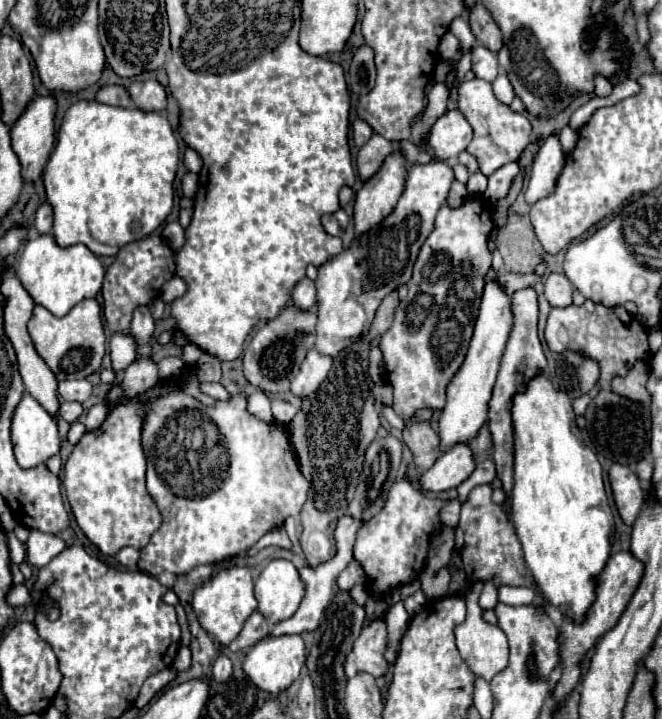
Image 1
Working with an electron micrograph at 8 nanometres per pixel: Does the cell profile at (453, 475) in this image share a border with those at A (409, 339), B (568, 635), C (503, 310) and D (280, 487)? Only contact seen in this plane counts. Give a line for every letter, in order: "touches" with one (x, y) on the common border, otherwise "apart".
A: apart
B: apart
C: touches (454, 445)
D: apart

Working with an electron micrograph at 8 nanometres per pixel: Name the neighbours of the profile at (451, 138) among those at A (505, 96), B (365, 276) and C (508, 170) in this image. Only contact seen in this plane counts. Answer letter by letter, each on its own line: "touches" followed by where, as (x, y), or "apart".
A: apart
B: touches (443, 160)
C: apart

